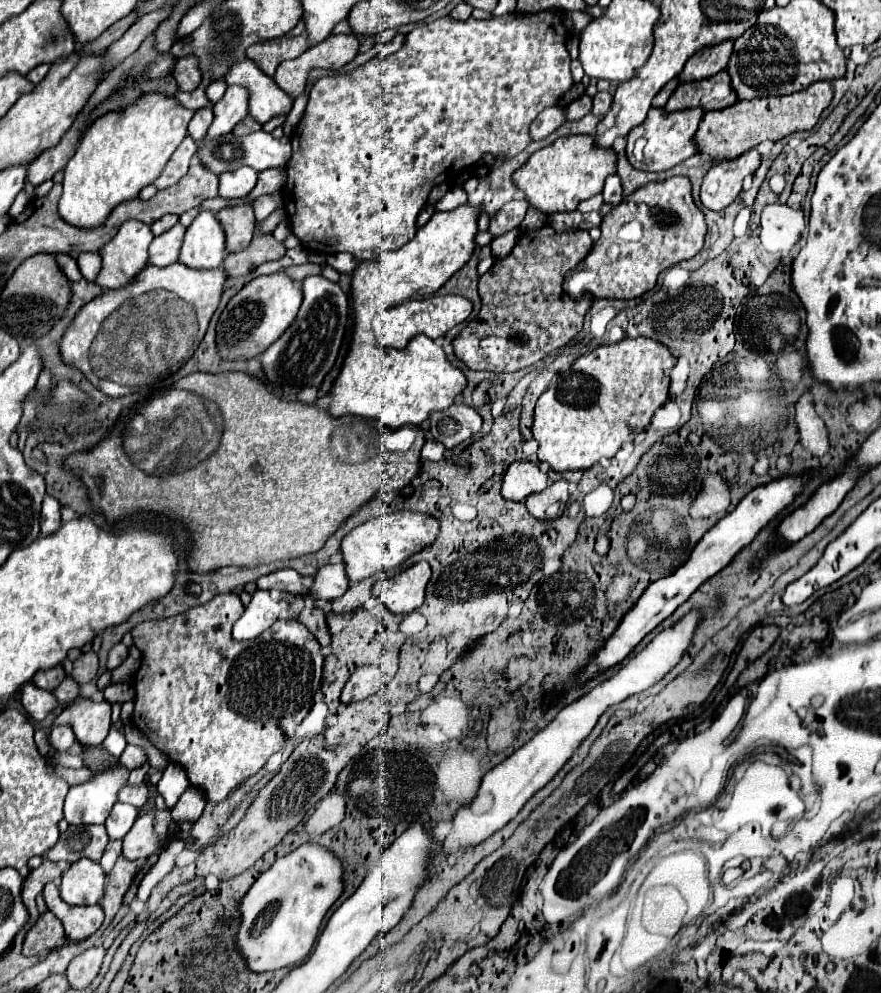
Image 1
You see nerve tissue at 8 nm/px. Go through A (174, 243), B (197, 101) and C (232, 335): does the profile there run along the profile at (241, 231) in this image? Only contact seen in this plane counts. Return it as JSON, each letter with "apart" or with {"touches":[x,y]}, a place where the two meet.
{"A":"apart","B":"apart","C":"apart"}

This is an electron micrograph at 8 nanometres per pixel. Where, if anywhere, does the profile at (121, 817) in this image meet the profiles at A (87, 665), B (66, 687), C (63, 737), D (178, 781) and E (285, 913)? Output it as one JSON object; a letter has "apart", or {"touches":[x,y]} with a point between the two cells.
{"A":"apart","B":"apart","C":"apart","D":"apart","E":"apart"}

